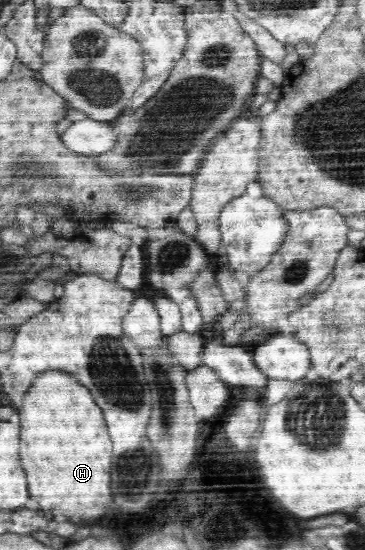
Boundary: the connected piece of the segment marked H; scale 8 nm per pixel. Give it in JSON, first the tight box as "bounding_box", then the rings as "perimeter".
{"bounding_box":[20,372,112,522],"perimeter":[[[44,372],[34,380],[34,386],[26,394],[26,402],[20,410],[20,458],[22,468],[28,474],[30,496],[40,500],[40,510],[52,516],[82,516],[84,522],[102,518],[112,504],[112,488],[108,488],[112,466],[112,442],[106,432],[102,410],[94,404],[88,388],[80,386],[74,376],[66,372]]]}

